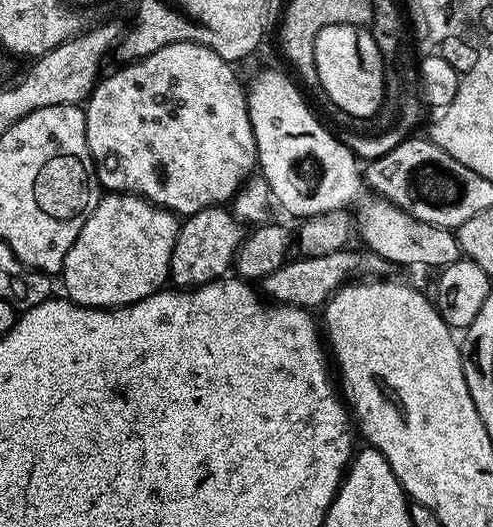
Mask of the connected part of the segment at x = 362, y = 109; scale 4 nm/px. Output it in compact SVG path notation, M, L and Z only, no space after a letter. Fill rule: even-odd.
M349 24L321 28L321 32L317 32L313 56L317 68L317 86L327 93L328 100L351 118L374 119L385 105L383 93L388 93L389 83L383 57L370 29Z

